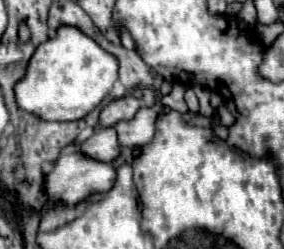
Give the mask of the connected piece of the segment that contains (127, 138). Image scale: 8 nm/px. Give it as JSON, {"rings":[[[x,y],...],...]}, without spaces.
{"rings":[[[157,102],[153,108],[139,108],[137,114],[131,120],[121,120],[115,124],[119,144],[125,148],[145,146],[155,136],[155,118],[161,110],[161,102]]]}

